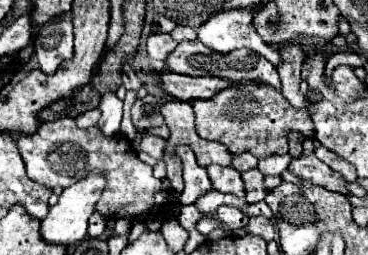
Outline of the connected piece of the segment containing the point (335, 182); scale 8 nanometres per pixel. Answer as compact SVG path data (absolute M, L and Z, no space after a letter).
M305 138L303 140L302 156L292 158L290 164L288 164L288 170L290 170L294 176L302 178L302 180L308 180L308 182L312 182L312 184L324 186L324 188L330 190L330 192L348 194L348 190L346 190L346 186L344 186L346 182L342 180L342 176L336 174L336 172L332 172L328 166L324 166L324 164L312 154L312 150L314 150L313 141L314 139L312 138Z

